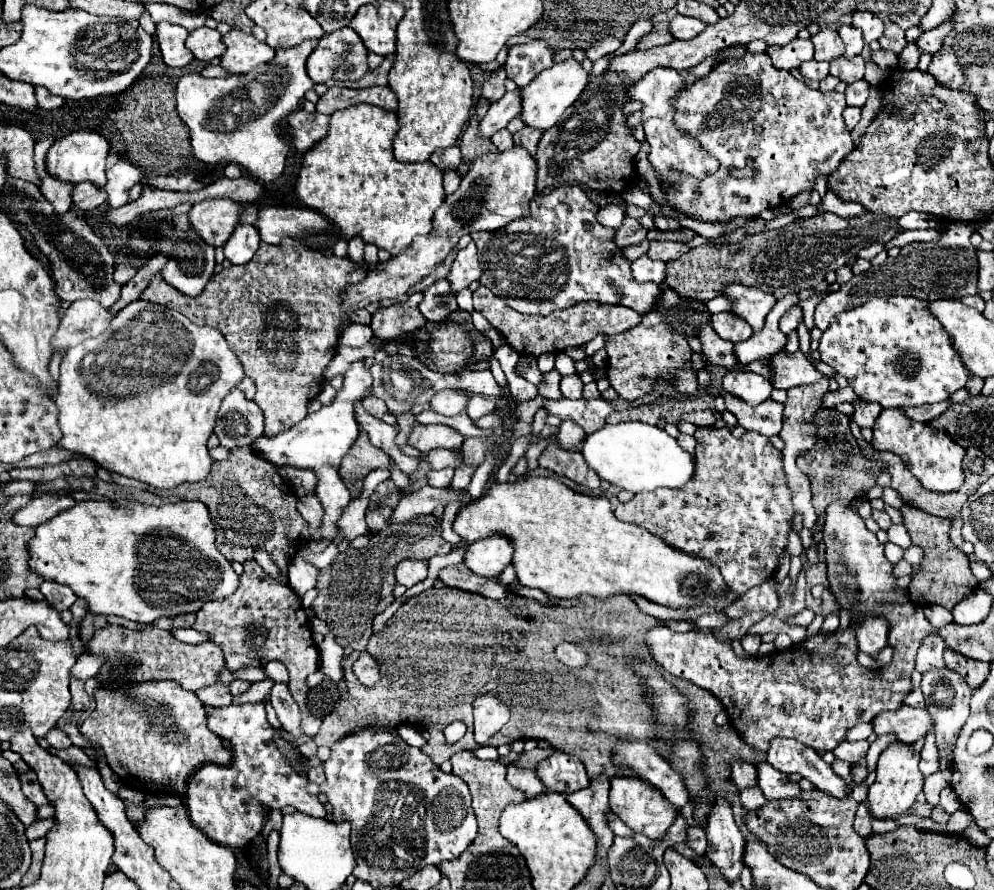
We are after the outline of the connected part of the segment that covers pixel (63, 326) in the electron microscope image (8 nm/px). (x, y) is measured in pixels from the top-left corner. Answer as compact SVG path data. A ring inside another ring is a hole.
M80 299L70 303L70 307L62 313L60 327L52 339L52 353L66 351L72 345L86 341L88 337L100 335L112 319L114 315L96 301Z

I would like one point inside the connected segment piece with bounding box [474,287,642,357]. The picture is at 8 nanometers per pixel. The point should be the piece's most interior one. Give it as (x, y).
(527, 334)

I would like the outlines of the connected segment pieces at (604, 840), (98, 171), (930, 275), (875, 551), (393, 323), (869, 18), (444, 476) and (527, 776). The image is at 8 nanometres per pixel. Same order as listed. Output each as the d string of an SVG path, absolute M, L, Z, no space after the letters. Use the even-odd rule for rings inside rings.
M600 775L598 779L592 779L586 789L576 793L564 793L564 797L572 803L574 809L580 811L580 815L596 835L596 863L607 862L608 847L614 839L614 833L610 831L604 819L608 809L608 791L610 781L604 775Z
M76 131L70 135L64 135L60 139L54 141L54 145L48 149L46 153L46 171L50 175L54 175L56 179L62 179L66 183L82 183L82 181L90 181L96 187L102 187L106 183L106 173L104 173L104 165L106 165L106 157L108 157L108 141L94 133L94 131Z
M948 223L948 231L942 235L942 239L932 243L910 243L902 247L896 259L888 257L884 265L872 267L868 273L852 277L852 281L848 281L838 291L830 293L822 303L818 303L814 313L814 325L826 331L830 321L838 313L844 313L848 309L866 303L868 297L912 295L924 301L936 301L936 299L960 299L964 295L976 295L978 259L976 259L976 249L970 243L972 231L974 231L974 223Z
M836 501L830 503L824 513L822 535L826 543L830 589L840 607L850 607L852 619L860 621L860 625L856 625L858 649L868 655L876 655L888 643L888 623L884 617L872 615L872 609L884 603L906 603L908 595L904 591L896 591L892 563L884 557L884 545L866 529L862 517L852 505L842 505Z
M412 293L404 303L394 303L390 307L380 307L372 315L372 331L382 341L396 339L404 333L420 329L426 319L418 311L418 303L422 301L422 293Z
M858 11L858 13L854 13L852 27L856 27L856 29L862 31L862 37L864 37L866 43L880 39L880 35L884 33L884 23L882 23L882 19L880 19L878 15L874 15L874 13L868 13L868 11L864 11L864 13Z
M442 469L442 471L428 471L428 485L432 487L448 487L454 477L454 469ZM436 477L436 483L434 483Z
M506 765L508 773L506 779L510 785L514 785L516 789L524 791L524 795L540 795L546 791L546 787L542 785L542 781L538 779L538 775L532 769L518 769L514 765Z

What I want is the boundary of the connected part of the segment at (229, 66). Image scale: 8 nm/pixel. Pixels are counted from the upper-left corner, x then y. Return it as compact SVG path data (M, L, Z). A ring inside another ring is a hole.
M230 29L222 41L226 51L220 57L220 67L228 73L248 73L252 67L268 63L276 53L272 47L240 29Z

